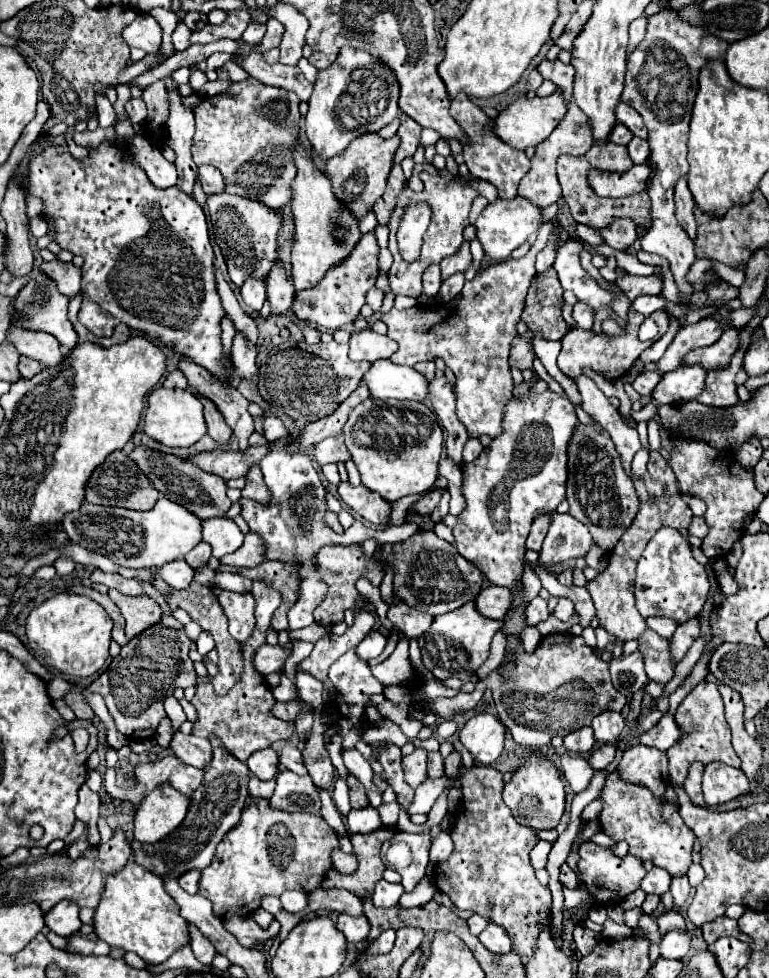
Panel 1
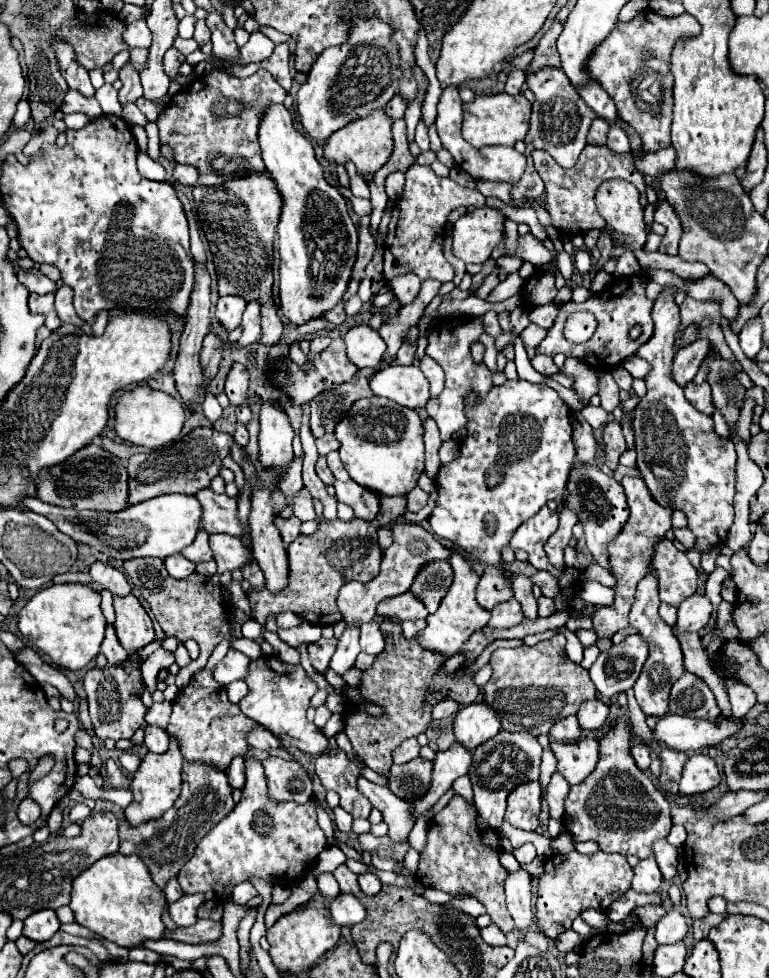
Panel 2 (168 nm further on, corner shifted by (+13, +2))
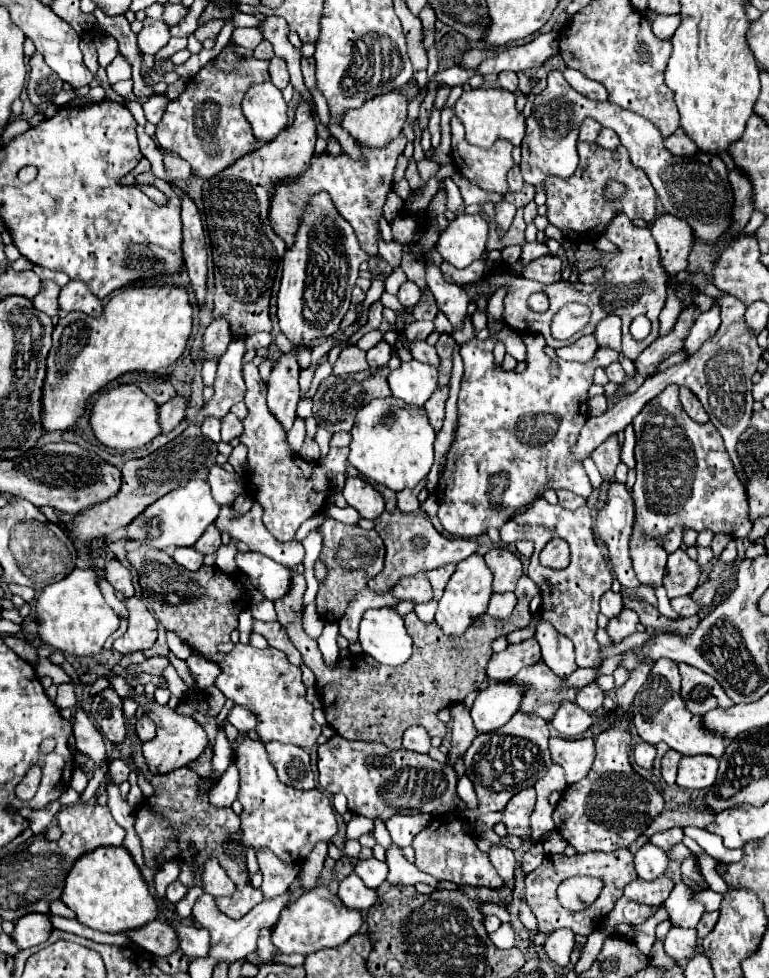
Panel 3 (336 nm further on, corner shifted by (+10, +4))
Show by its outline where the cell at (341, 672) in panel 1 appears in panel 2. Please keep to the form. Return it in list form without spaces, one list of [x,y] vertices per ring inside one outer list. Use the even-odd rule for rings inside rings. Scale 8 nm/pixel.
[[[346,624],[346,630],[336,646],[336,652],[330,660],[330,668],[336,670],[338,674],[344,674],[346,670],[350,670],[354,666],[356,656],[360,654],[360,644],[358,644],[358,636],[360,636],[360,626],[358,624]]]

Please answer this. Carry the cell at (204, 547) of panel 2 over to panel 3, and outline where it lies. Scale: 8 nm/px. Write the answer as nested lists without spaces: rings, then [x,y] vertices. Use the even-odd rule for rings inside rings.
[[[211,524],[205,532],[203,538],[199,538],[199,542],[195,542],[195,550],[201,554],[215,554],[221,546],[221,532]]]

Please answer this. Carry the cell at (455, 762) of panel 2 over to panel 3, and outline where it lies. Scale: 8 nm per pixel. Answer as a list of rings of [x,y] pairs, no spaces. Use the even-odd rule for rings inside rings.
[[[455,704],[451,708],[451,718],[453,718],[453,728],[451,728],[451,748],[447,752],[447,766],[455,768],[455,762],[465,756],[473,738],[477,736],[477,730],[471,722],[465,704]]]

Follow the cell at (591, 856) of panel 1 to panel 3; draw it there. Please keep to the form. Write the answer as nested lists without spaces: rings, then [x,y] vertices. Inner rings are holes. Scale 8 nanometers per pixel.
[[[615,850],[615,852],[585,852],[585,854],[575,854],[575,856],[565,856],[565,854],[549,854],[545,856],[543,864],[529,872],[525,876],[525,896],[527,896],[527,904],[531,908],[531,912],[535,914],[537,918],[537,930],[543,932],[543,934],[551,934],[559,928],[569,928],[573,930],[575,934],[583,934],[583,936],[589,936],[597,926],[599,922],[613,910],[615,902],[623,896],[623,888],[637,880],[637,874],[635,874],[635,868],[633,868],[633,854],[629,850]],[[571,876],[591,876],[591,878],[599,878],[603,880],[603,890],[601,894],[597,896],[597,900],[587,906],[585,910],[579,910],[579,912],[571,912],[571,910],[565,910],[557,898],[557,888],[563,880],[571,878]]]

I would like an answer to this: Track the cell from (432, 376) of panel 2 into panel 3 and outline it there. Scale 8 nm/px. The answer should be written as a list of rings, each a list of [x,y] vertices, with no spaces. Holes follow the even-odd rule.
[[[411,342],[409,344],[409,350],[411,350],[411,354],[413,354],[415,360],[425,362],[425,364],[431,364],[435,368],[439,366],[439,356],[437,356],[435,348],[429,346],[427,342]]]

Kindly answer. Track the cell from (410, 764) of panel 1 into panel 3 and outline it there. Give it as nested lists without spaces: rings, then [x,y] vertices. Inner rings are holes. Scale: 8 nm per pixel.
[[[411,726],[405,734],[403,734],[403,748],[405,750],[413,750],[413,752],[419,752],[419,754],[427,754],[429,748],[431,748],[431,742],[429,742],[429,734],[427,730],[423,730],[421,726]]]

